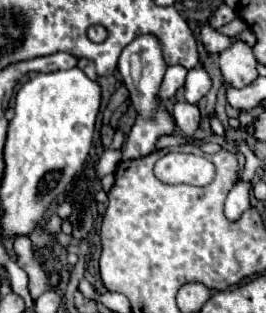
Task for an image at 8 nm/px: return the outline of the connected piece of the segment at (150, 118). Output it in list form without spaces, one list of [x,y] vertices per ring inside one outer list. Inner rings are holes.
[[[145,34],[145,36],[137,36],[121,54],[119,58],[119,72],[123,74],[123,80],[125,80],[125,86],[131,94],[131,100],[133,100],[133,108],[137,110],[137,120],[135,120],[135,126],[131,128],[127,140],[123,142],[123,160],[135,160],[135,158],[141,158],[141,156],[147,156],[151,152],[155,152],[155,142],[159,136],[163,134],[171,134],[173,132],[173,118],[161,108],[161,102],[157,100],[157,90],[161,86],[161,80],[163,80],[163,74],[167,70],[167,64],[163,60],[163,50],[161,50],[161,42],[155,34]],[[131,58],[139,58],[141,62],[141,74],[137,76],[137,82],[135,78],[131,76]]]

